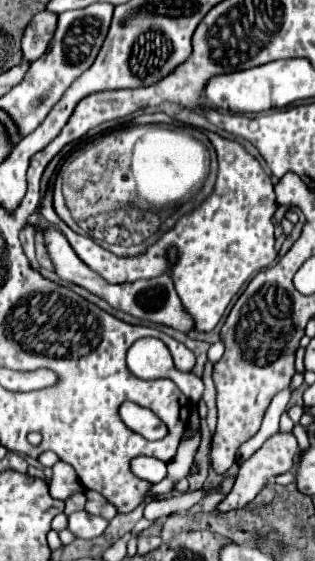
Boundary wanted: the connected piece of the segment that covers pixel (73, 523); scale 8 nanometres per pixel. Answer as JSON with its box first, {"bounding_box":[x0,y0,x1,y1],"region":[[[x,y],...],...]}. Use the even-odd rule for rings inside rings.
{"bounding_box":[68,512,108,538],"region":[[[72,512],[68,516],[68,530],[78,538],[96,538],[108,528],[108,520],[88,512]]]}

